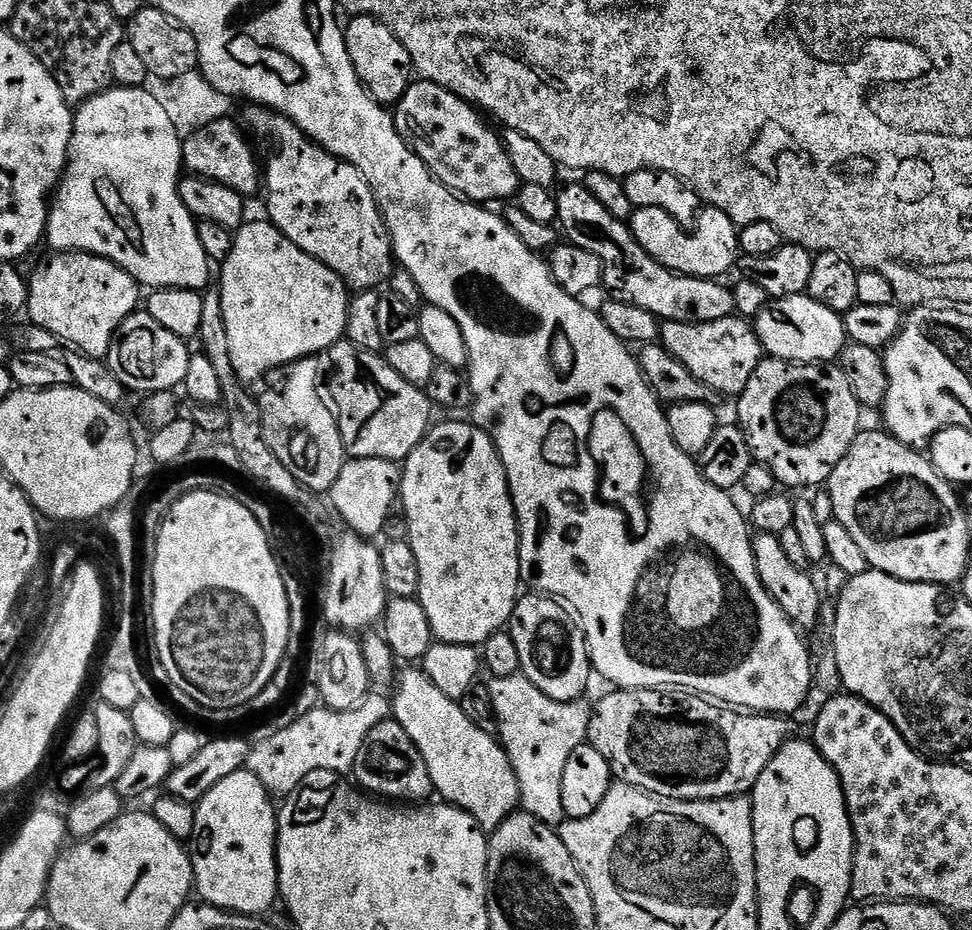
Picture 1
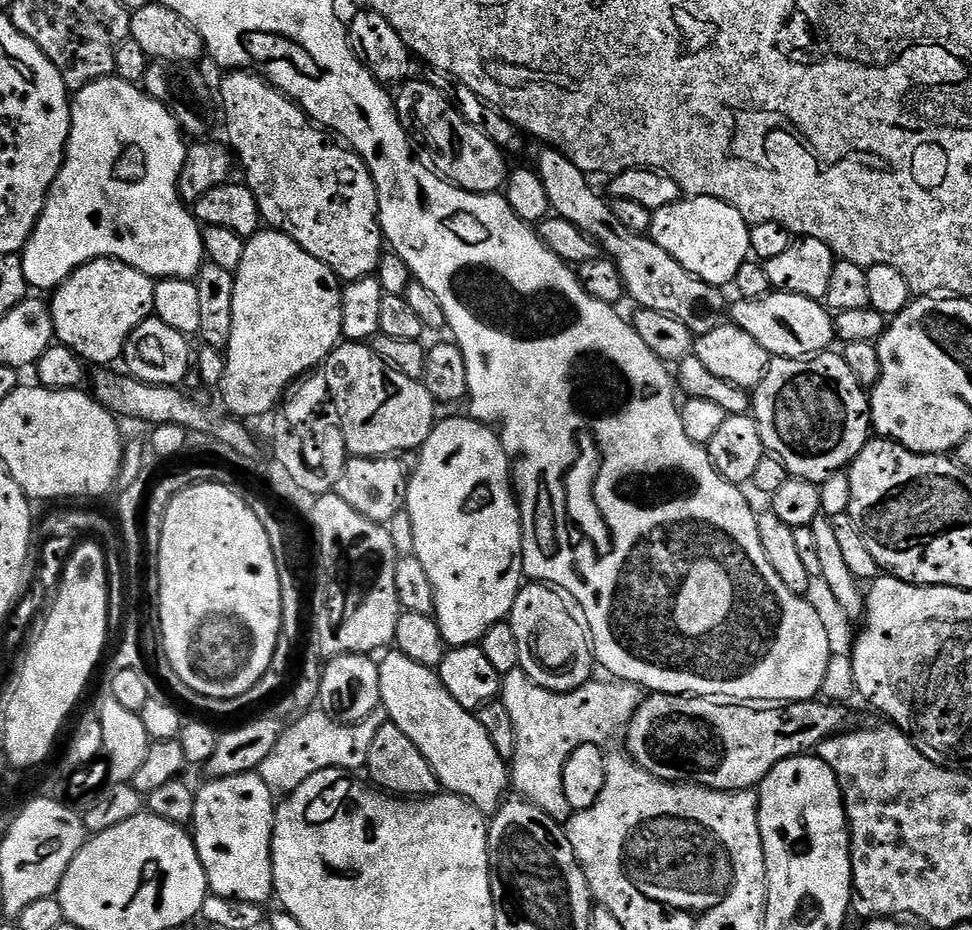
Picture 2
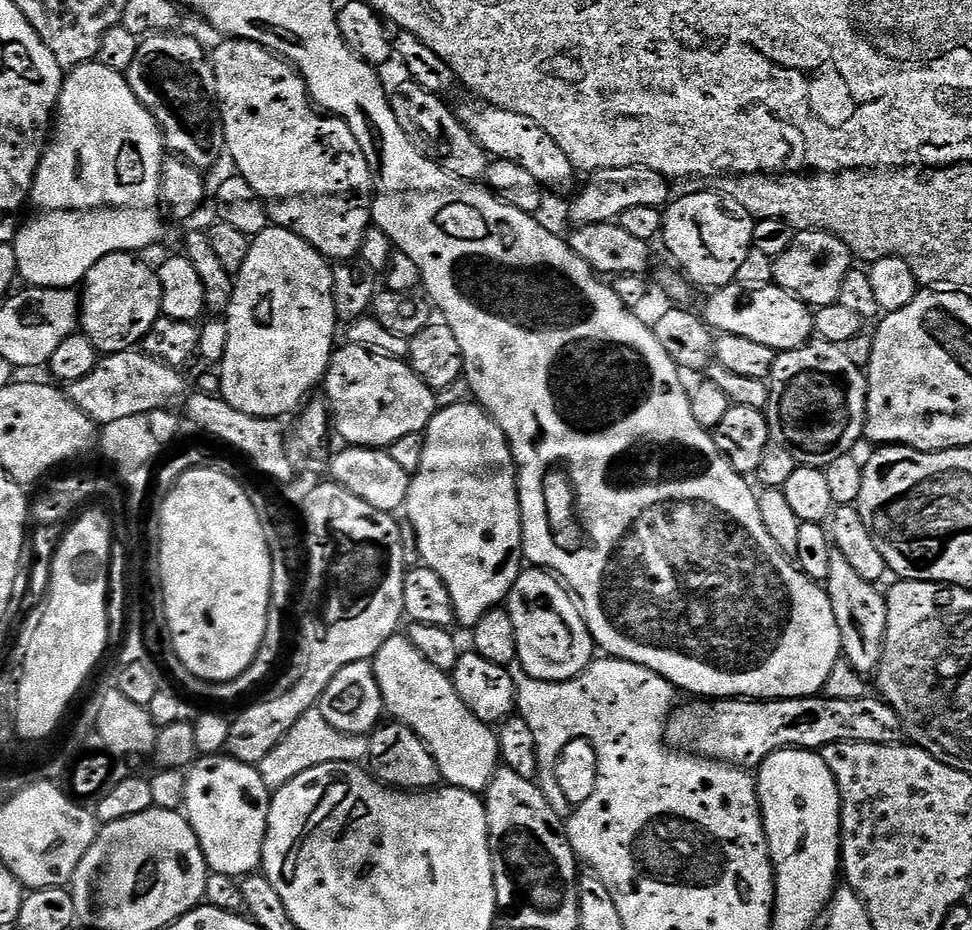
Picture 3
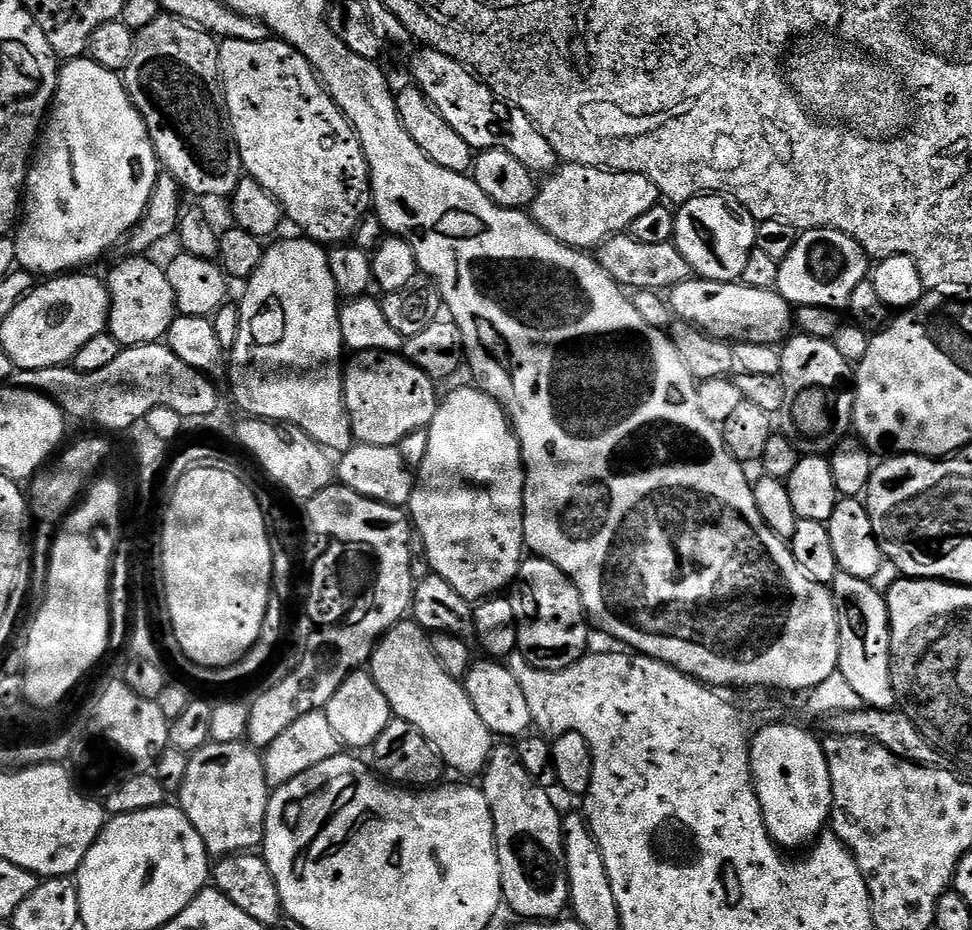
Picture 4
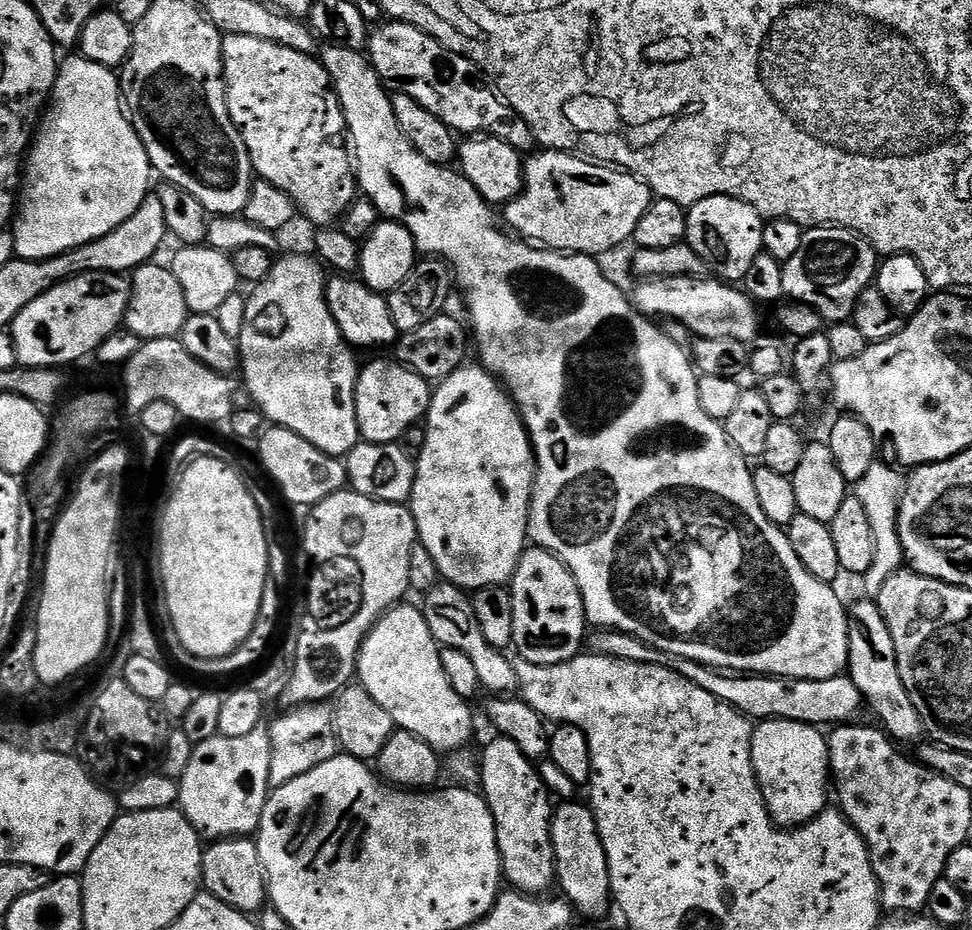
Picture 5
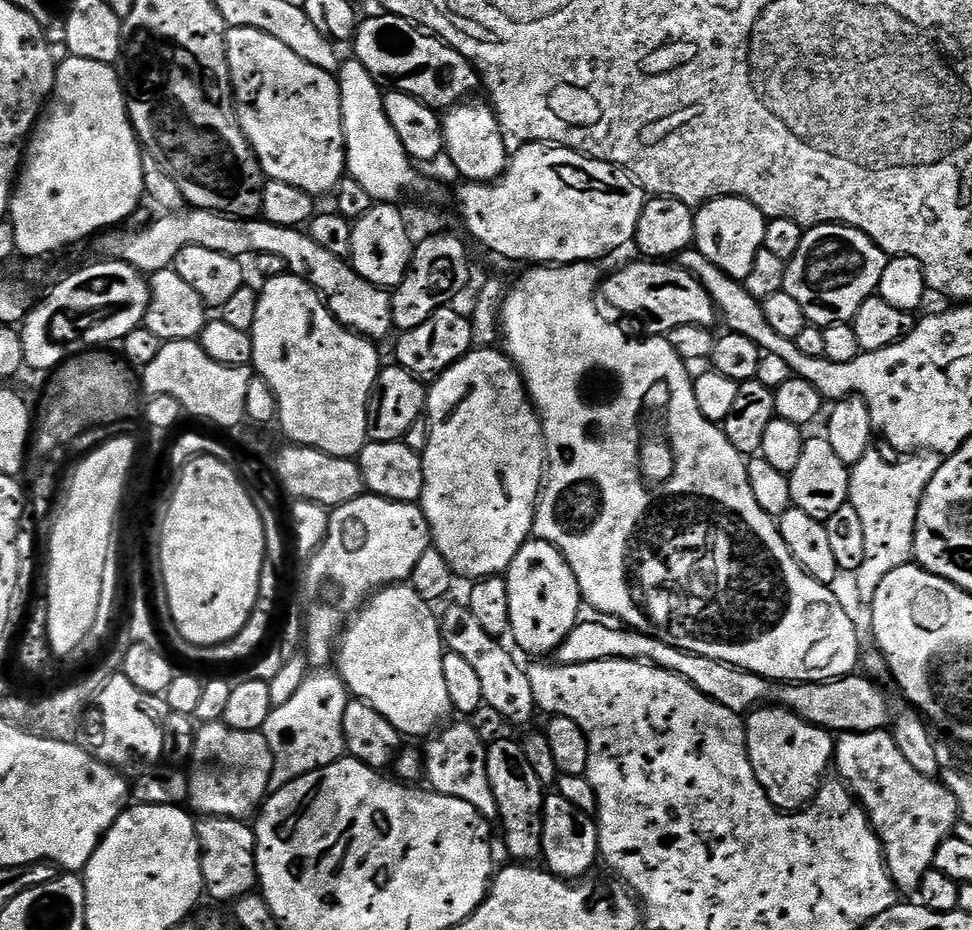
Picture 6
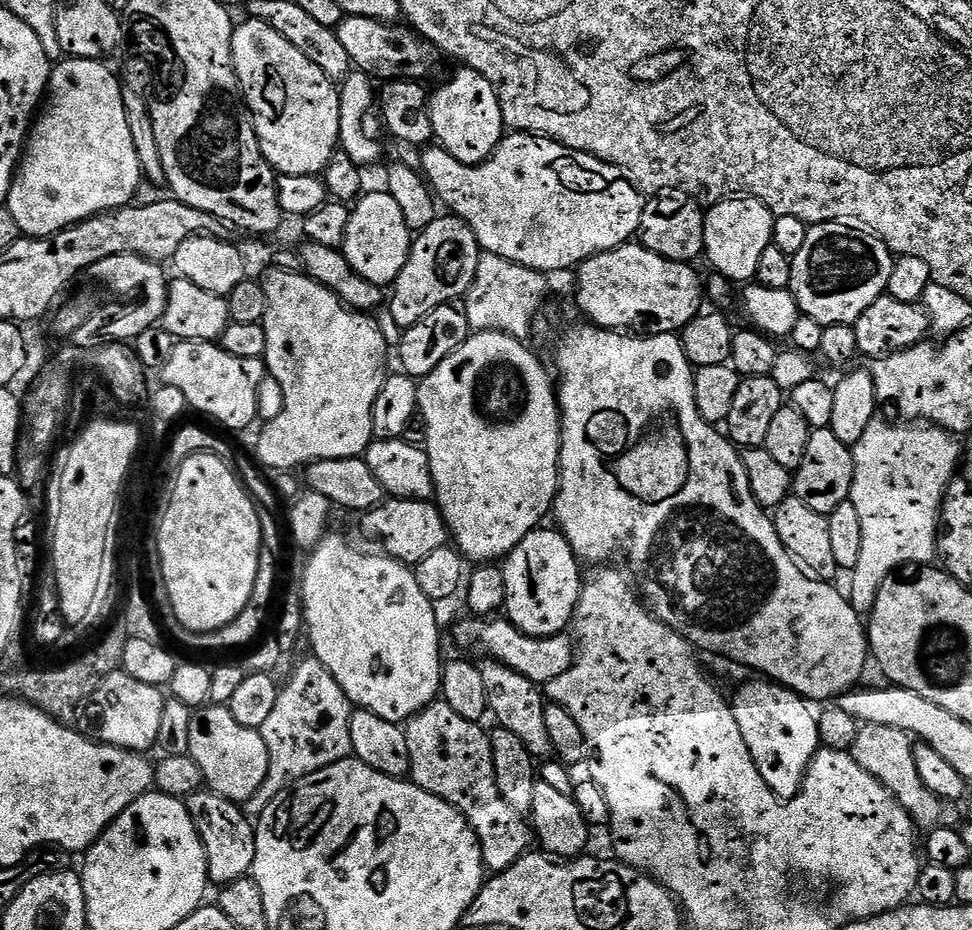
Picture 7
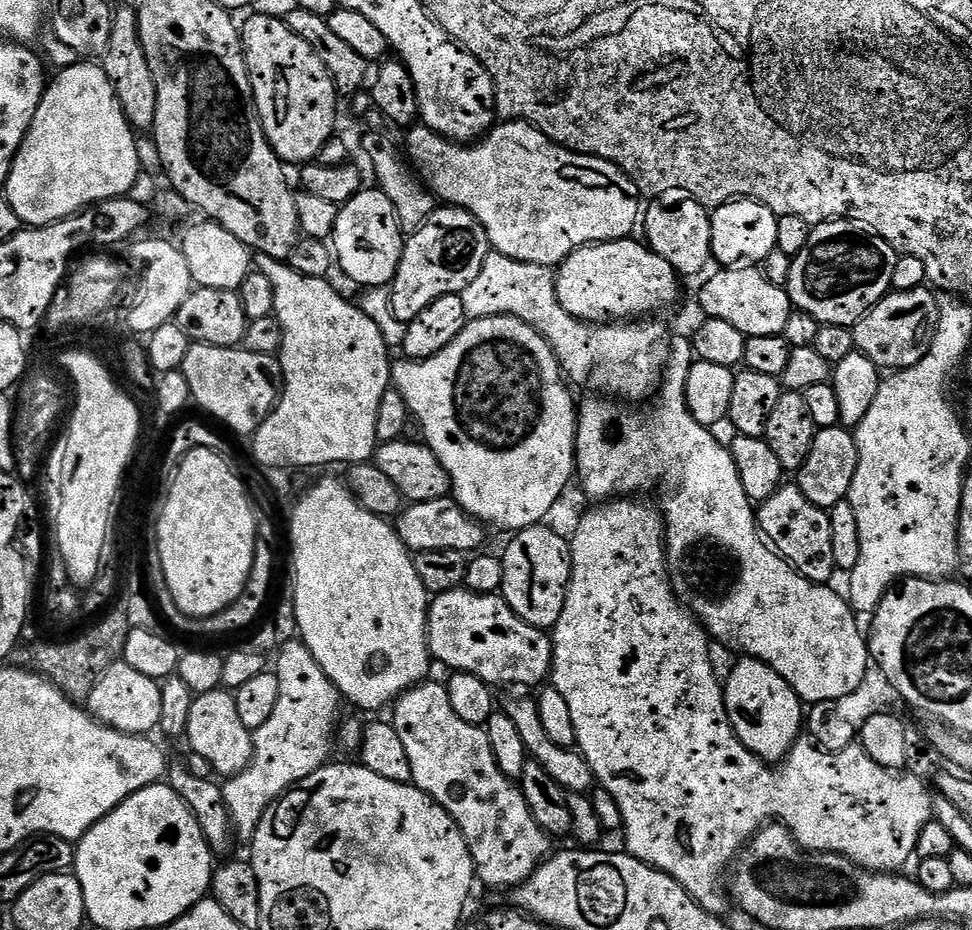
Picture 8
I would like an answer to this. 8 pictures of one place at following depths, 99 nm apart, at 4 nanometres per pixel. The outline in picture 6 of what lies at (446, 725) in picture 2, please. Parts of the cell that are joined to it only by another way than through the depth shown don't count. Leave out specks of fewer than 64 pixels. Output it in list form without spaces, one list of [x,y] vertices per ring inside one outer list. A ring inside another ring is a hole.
[[[411,583],[390,584],[387,588],[381,588],[379,592],[371,597],[370,602],[365,603],[360,609],[358,615],[345,627],[338,641],[338,664],[340,660],[340,668],[338,667],[338,675],[344,681],[345,688],[355,699],[365,700],[374,710],[378,710],[378,714],[382,714],[382,718],[386,718],[386,722],[390,722],[390,726],[394,726],[400,731],[401,737],[408,736],[424,736],[428,738],[433,735],[449,719],[448,715],[453,715],[454,709],[450,702],[450,693],[446,690],[446,677],[442,674],[442,658],[446,651],[444,639],[440,637],[440,621],[437,613],[434,611],[433,605],[427,604],[426,601],[412,589]]]

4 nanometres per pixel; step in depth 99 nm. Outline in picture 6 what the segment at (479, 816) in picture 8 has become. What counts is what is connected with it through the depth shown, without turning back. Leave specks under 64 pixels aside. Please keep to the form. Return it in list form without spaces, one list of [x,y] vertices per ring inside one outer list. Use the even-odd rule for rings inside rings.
[[[460,722],[464,724],[452,724],[441,727],[427,741],[428,744],[422,748],[424,758],[424,776],[429,780],[431,791],[441,792],[450,798],[462,798],[462,802],[470,802],[470,806],[474,806],[474,810],[478,810],[484,815],[485,820],[492,822],[497,819],[496,799],[494,798],[494,790],[490,790],[490,778],[486,774],[486,740],[483,740],[474,729],[471,728],[471,723]]]

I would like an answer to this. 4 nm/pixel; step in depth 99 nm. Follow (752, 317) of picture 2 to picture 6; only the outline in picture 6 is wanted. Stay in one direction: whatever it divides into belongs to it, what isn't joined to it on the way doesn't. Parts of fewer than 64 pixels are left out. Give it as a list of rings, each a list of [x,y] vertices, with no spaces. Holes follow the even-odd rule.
[[[672,262],[640,263],[644,264],[628,264],[625,268],[610,273],[605,280],[603,277],[602,300],[605,305],[608,303],[610,307],[617,308],[628,316],[645,320],[656,334],[666,334],[674,330],[674,326],[712,326],[717,323],[718,313],[710,294],[706,294],[703,286],[686,270]]]

